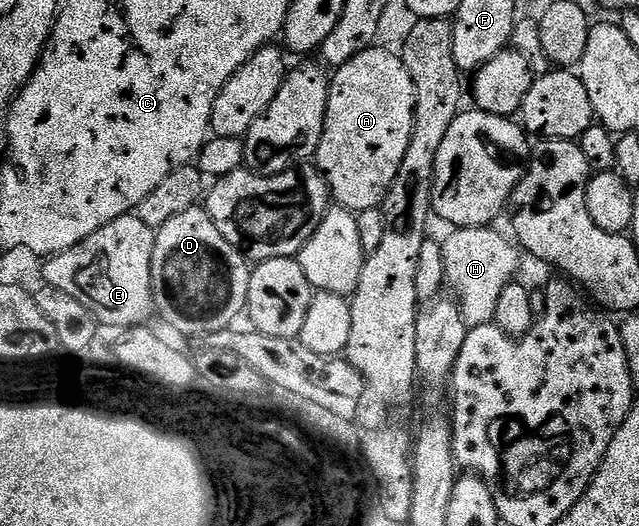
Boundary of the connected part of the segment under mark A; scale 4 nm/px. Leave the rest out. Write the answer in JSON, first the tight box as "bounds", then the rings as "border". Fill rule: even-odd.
{"bounds":[314,46,416,213],"border":[[[371,46],[364,51],[351,57],[344,65],[335,69],[328,85],[328,105],[326,106],[326,118],[324,119],[324,133],[320,139],[320,145],[314,157],[315,167],[319,168],[320,175],[328,184],[328,191],[331,199],[341,208],[349,208],[351,212],[361,213],[371,208],[380,208],[383,205],[384,197],[388,195],[388,187],[394,182],[398,170],[402,166],[402,158],[406,158],[406,146],[410,146],[410,138],[414,130],[414,106],[416,105],[416,95],[414,94],[414,82],[406,70],[403,59],[392,52],[387,52],[379,46]]]}

